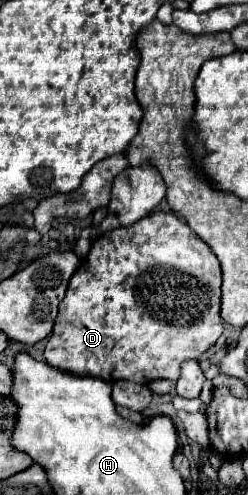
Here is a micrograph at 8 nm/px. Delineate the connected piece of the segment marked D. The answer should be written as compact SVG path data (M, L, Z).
M163 211L151 213L151 215L143 217L141 221L137 221L135 225L107 231L93 241L87 257L81 259L79 269L71 277L63 301L59 303L59 315L55 319L53 333L51 333L49 343L45 347L45 359L49 365L53 365L59 371L79 375L79 377L97 377L107 383L127 379L127 381L135 381L141 385L149 385L151 381L161 379L161 377L177 381L179 379L179 365L185 359L199 359L223 335L223 319L219 315L219 301L221 301L219 289L221 289L221 265L219 265L219 259L215 257L215 253L209 249L209 245L205 241L201 241L193 233L193 229L185 221L175 217L173 213L163 213Z

